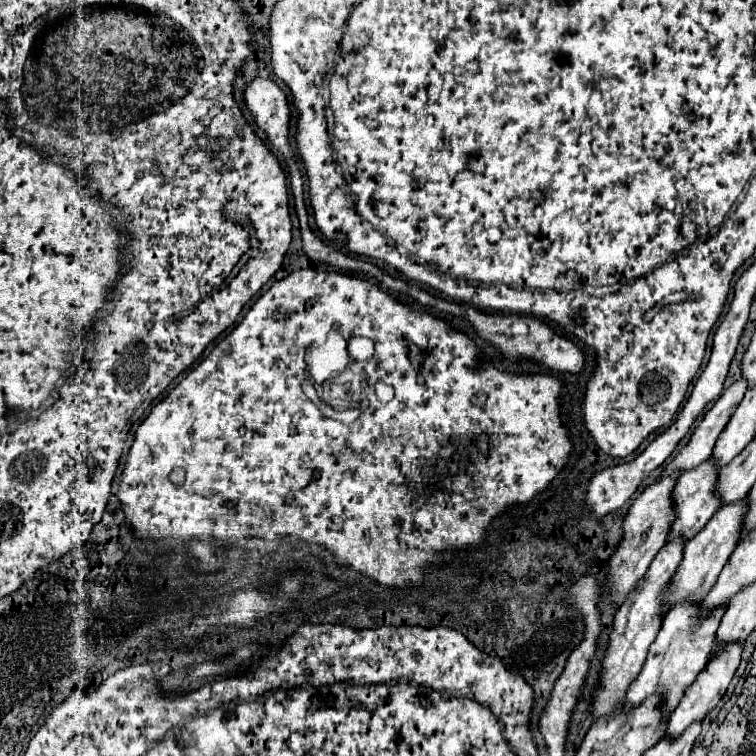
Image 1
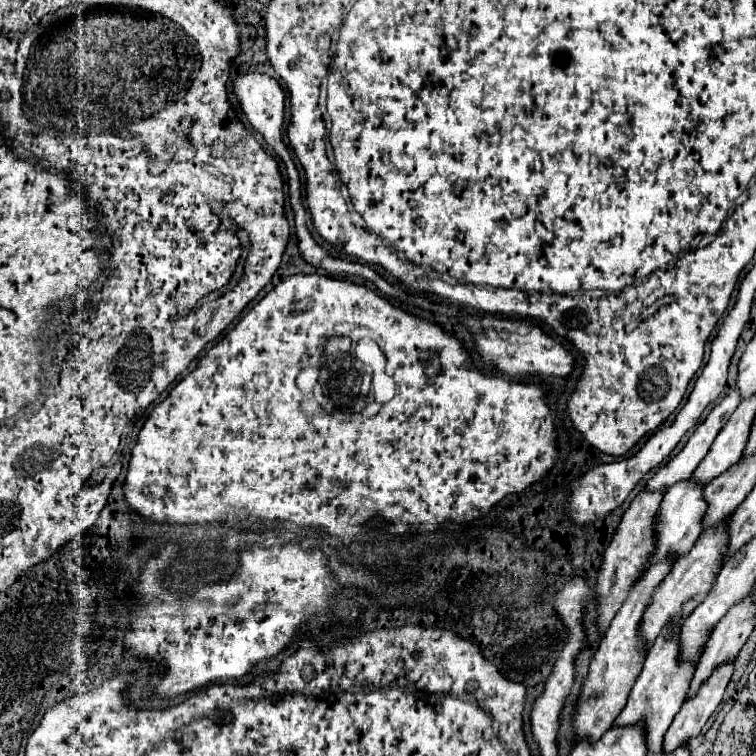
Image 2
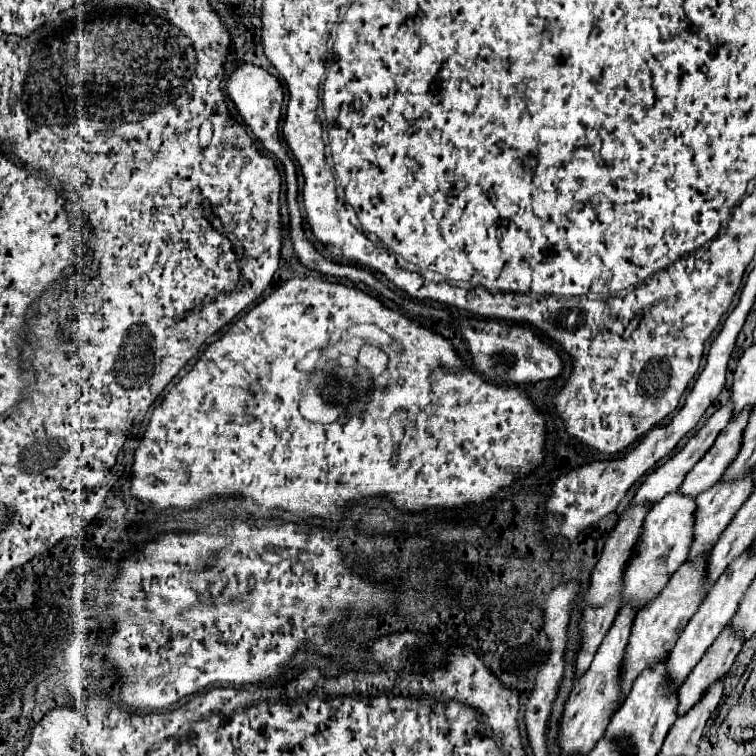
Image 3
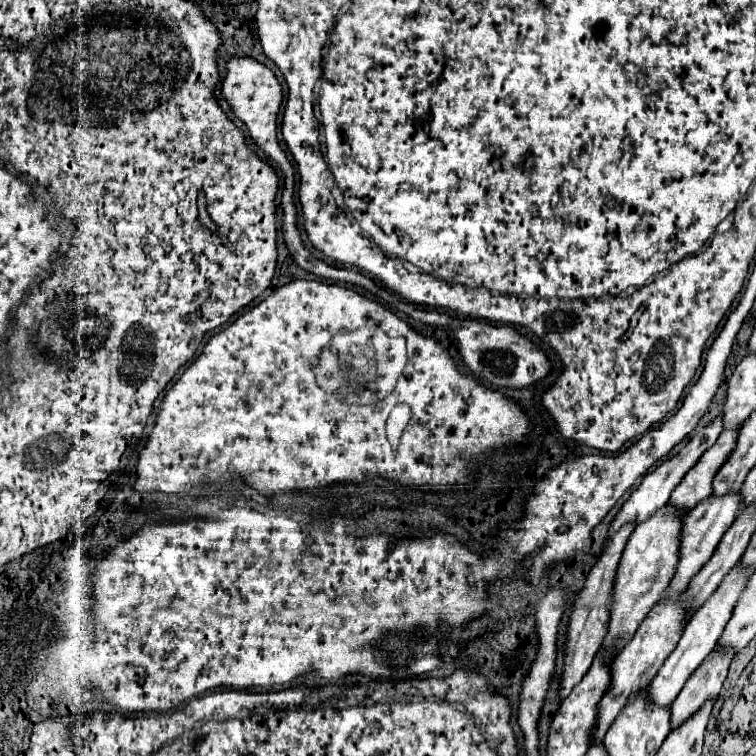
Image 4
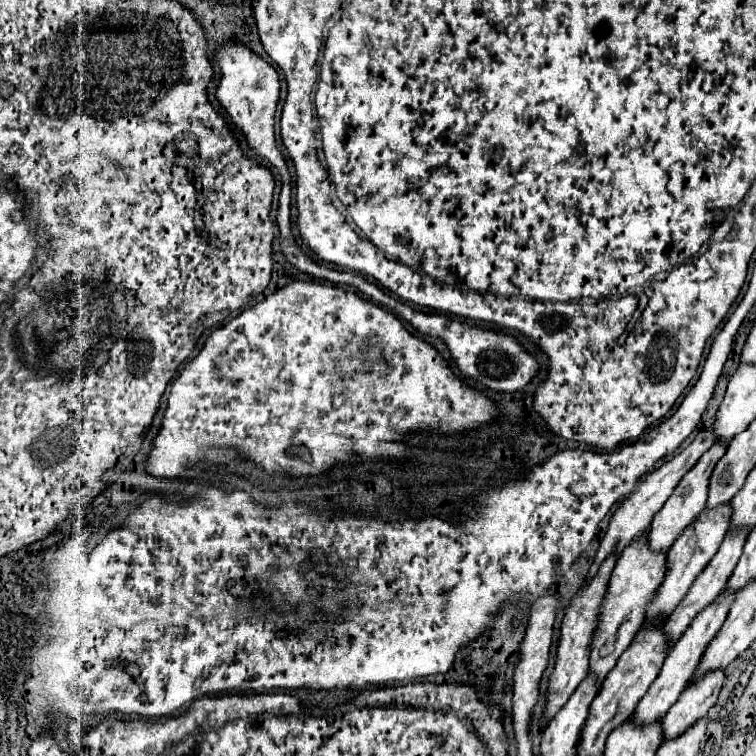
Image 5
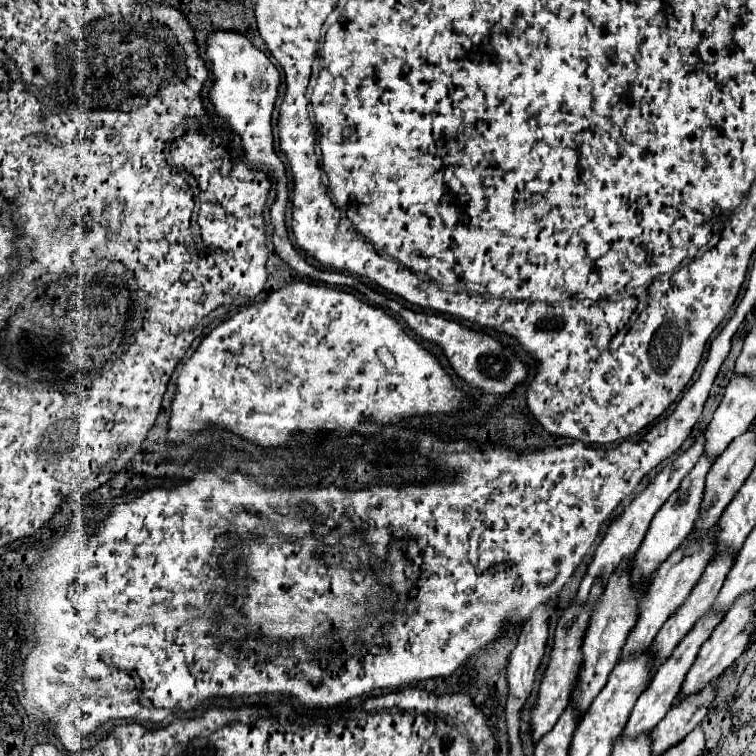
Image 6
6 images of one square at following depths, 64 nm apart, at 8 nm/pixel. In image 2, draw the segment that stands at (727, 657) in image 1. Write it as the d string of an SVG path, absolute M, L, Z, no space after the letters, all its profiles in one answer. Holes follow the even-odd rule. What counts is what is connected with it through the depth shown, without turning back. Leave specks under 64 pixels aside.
M724 664L722 668L716 668L710 680L702 684L696 698L682 704L680 712L674 716L674 722L664 736L662 752L674 752L676 748L700 736L704 724L722 702L722 694L726 690L730 676L732 676L732 664Z

